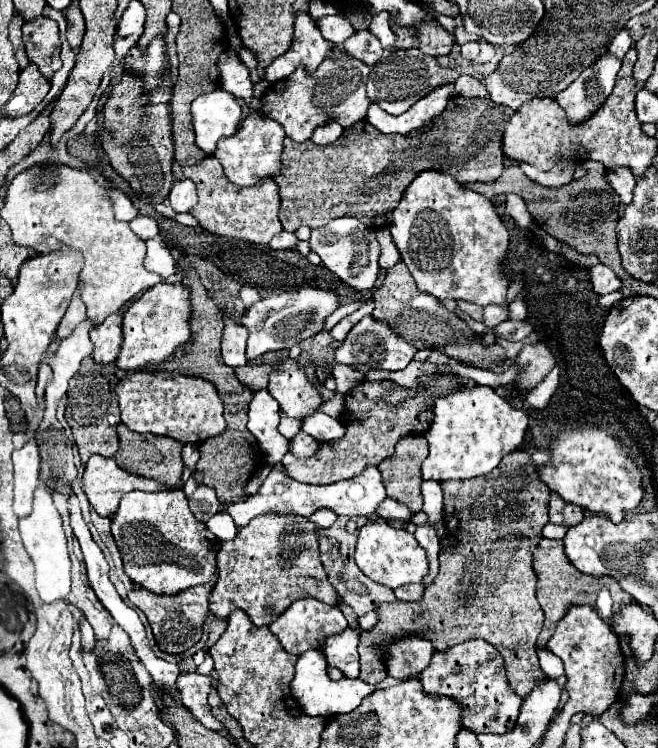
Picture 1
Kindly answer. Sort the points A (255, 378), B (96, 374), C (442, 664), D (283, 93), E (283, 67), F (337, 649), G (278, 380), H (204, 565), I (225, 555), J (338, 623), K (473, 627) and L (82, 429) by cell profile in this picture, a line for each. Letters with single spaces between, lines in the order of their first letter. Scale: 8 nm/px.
A
B L
C
D
E
F
G
H
I
J
K

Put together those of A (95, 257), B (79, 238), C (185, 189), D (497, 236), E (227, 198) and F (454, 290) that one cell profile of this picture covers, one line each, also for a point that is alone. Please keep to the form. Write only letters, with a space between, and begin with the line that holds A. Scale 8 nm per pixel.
A B
C
D F
E

